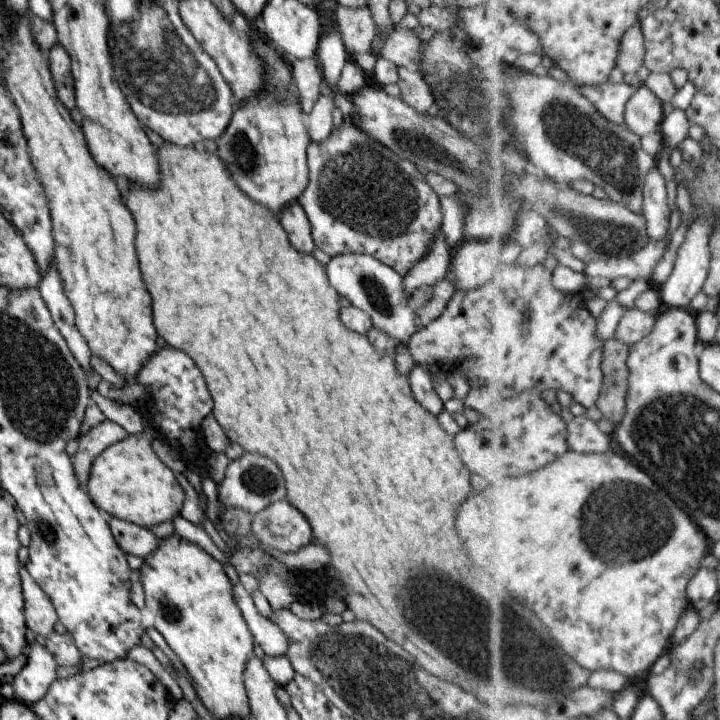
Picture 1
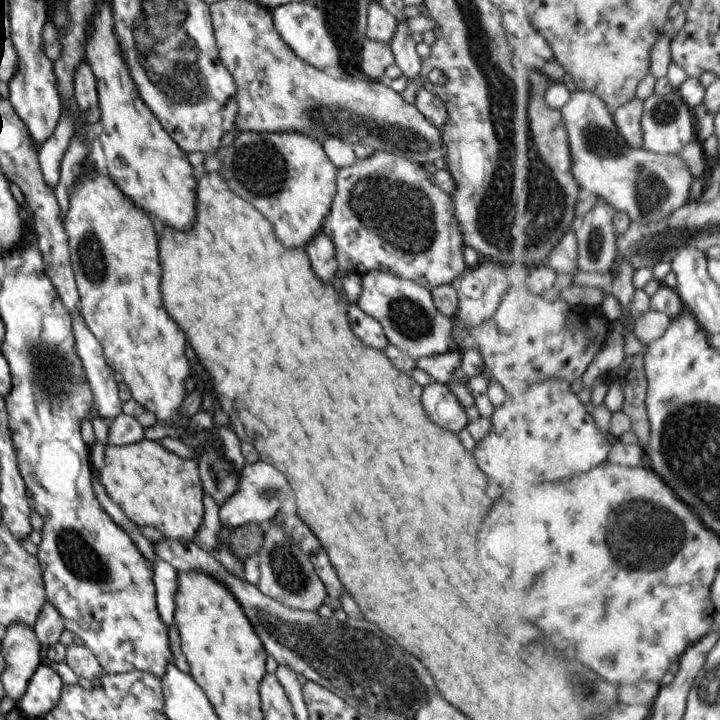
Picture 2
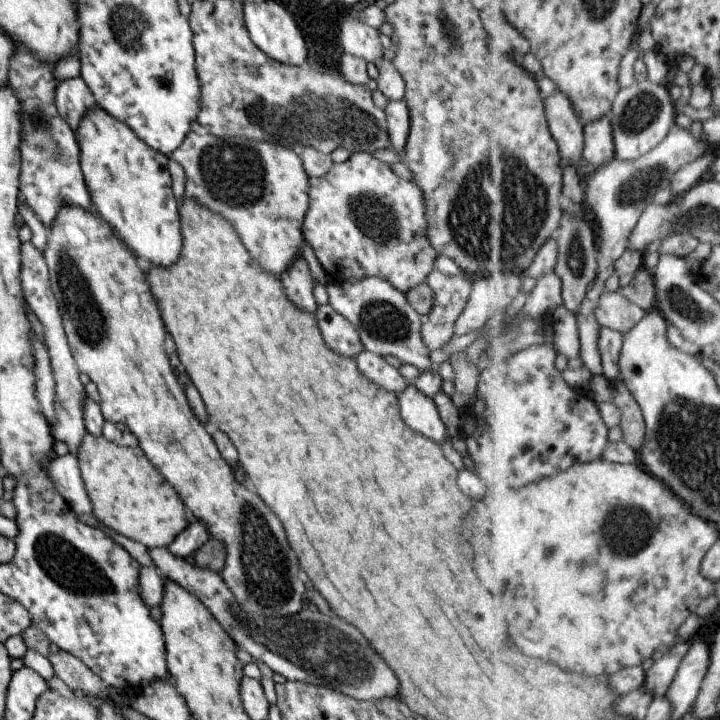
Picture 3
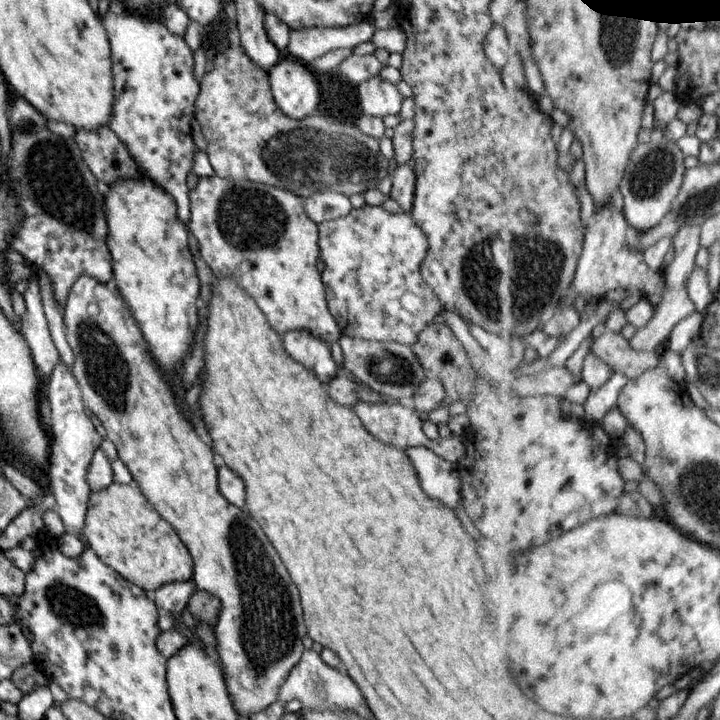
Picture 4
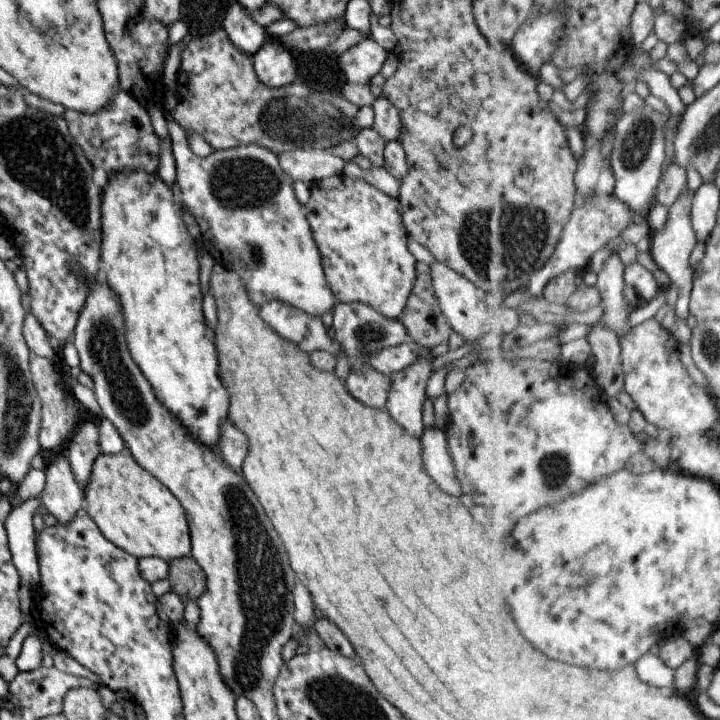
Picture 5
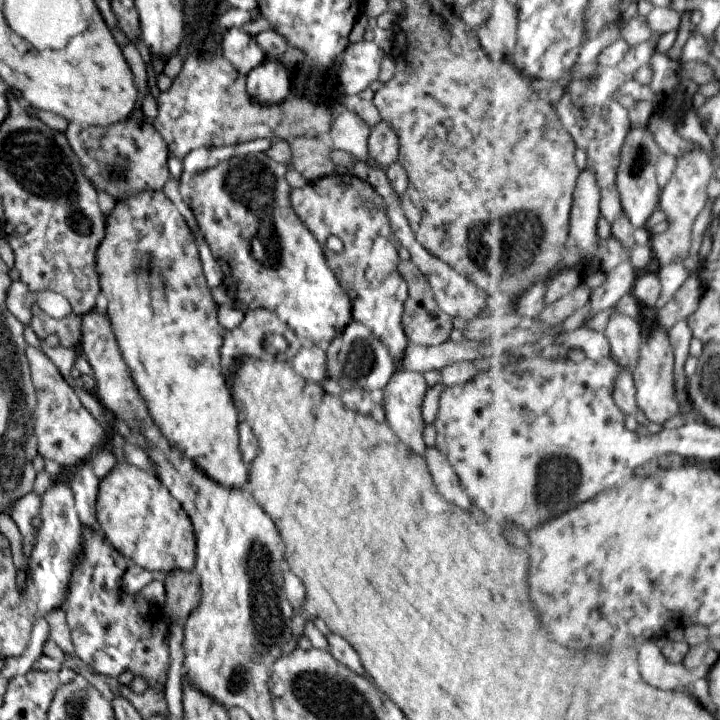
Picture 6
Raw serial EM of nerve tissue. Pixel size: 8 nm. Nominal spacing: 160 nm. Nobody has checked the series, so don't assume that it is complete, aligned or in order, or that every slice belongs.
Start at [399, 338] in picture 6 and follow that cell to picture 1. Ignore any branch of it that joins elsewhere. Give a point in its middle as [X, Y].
[361, 198]

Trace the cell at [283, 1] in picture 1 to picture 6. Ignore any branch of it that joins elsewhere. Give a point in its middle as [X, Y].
[266, 84]

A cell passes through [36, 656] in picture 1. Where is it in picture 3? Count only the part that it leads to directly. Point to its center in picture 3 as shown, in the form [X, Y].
[25, 686]

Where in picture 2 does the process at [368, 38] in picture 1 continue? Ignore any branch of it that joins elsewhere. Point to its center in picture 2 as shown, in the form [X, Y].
[376, 56]

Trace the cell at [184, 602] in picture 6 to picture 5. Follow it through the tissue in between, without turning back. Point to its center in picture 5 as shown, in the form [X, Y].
[184, 576]

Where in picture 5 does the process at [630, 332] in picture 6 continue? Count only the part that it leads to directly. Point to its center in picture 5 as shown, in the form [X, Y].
[611, 281]

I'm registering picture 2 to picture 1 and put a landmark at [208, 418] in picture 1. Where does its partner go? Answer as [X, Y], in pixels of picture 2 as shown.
[229, 421]

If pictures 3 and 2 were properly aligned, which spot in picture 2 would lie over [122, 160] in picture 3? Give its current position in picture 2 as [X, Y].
[146, 162]

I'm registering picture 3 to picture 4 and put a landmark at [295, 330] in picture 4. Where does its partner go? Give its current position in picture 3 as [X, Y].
[285, 289]

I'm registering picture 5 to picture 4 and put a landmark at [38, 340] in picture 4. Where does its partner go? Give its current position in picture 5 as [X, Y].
[28, 305]

